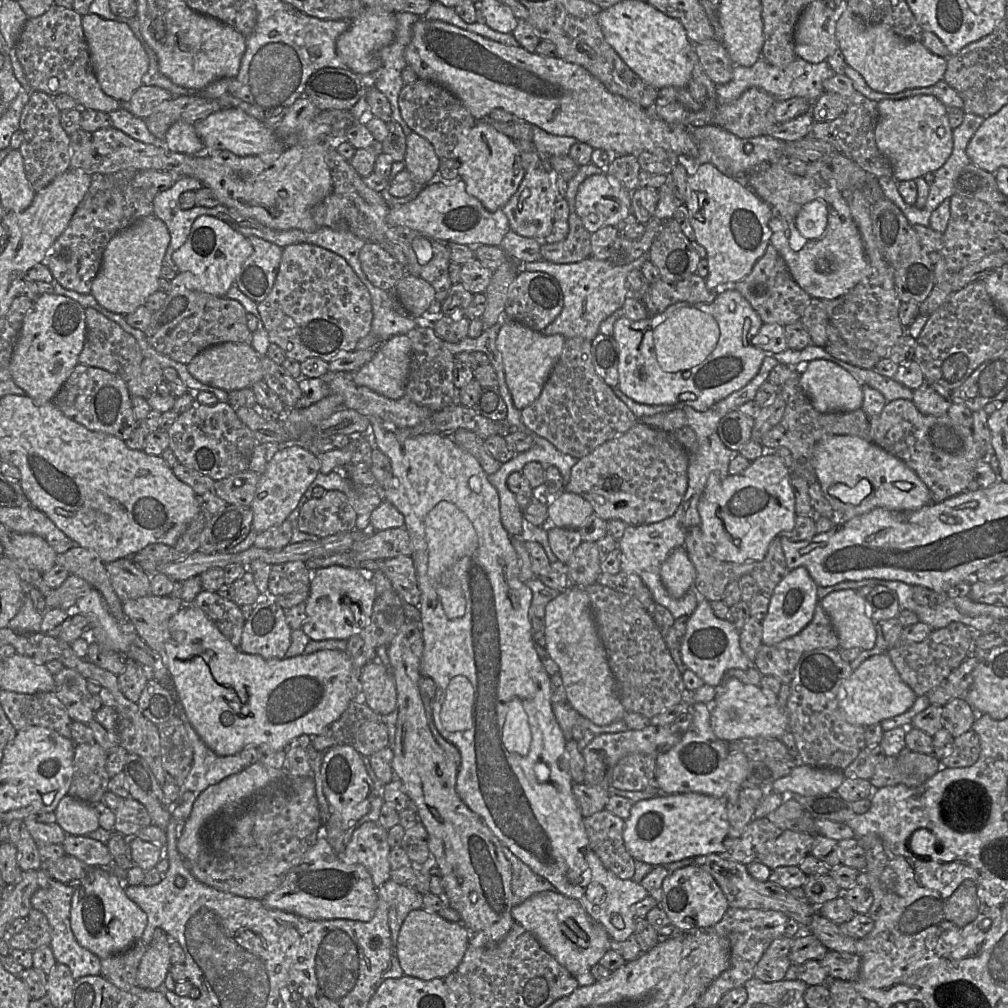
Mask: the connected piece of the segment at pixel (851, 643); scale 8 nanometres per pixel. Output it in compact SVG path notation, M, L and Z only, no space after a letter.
M854 589L834 591L820 600L820 604L829 616L842 649L860 648L870 650L876 643L875 622L870 616L866 598Z

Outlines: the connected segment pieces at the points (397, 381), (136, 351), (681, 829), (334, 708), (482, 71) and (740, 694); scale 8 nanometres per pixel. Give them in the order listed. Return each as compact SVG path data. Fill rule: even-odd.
M394 335L381 343L373 358L353 373L353 381L390 399L405 395L410 369L411 342L407 335Z
M94 308L85 309L86 339L79 355L79 363L104 369L120 377L132 396L148 398L152 390L147 386L141 371L144 360L136 339L124 331L116 322L108 319Z
M682 793L667 796L654 796L633 803L630 816L625 821L624 844L635 861L655 866L667 865L686 858L695 858L724 851L724 840L729 833L726 797L714 797L701 793Z
M185 604L169 621L170 639L165 643L167 655L167 667L172 677L174 686L182 702L186 716L191 725L198 733L203 742L217 755L230 756L239 754L245 747L258 747L267 744L276 751L285 750L289 744L299 736L305 734L317 736L330 729L335 722L353 701L352 696L352 668L353 664L346 652L338 650L320 650L312 654L302 654L292 658L266 660L260 655L247 654L234 647L227 640L215 624L199 608L192 604Z
M421 17L413 25L412 39L406 48L405 59L418 78L444 86L460 99L476 120L489 117L491 111L501 108L550 134L573 137L593 149L606 150L612 156L637 155L656 148L672 151L676 155L697 156L697 146L685 127L674 127L649 115L639 105L609 92L582 66L559 57L531 53L521 46L503 45L443 21L428 21Z
M730 676L724 678L722 685L715 688L717 693L710 705L711 727L719 739L737 741L760 736L780 739L789 731L786 707L782 708L779 705L777 695L761 686L745 684Z

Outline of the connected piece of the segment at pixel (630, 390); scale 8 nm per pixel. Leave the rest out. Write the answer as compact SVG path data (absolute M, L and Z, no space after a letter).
M721 288L710 303L677 302L664 312L639 321L622 317L614 324L614 339L619 349L619 389L640 404L684 404L706 411L717 402L747 385L758 373L768 355L751 344L763 321L742 294L733 288Z

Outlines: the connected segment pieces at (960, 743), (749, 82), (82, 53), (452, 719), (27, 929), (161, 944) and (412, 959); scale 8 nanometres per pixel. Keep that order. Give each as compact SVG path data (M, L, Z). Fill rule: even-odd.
M970 729L954 738L947 755L940 760L944 768L962 768L973 765L980 755L980 739L978 734Z
M762 56L751 66L734 66L732 79L724 85L716 85L716 95L718 105L732 102L738 99L747 89L751 87L760 88L776 101L785 101L795 97L803 97L813 105L824 92L823 82L835 75L827 61L820 63L810 63L796 57L785 67L776 67L769 64Z
M53 4L43 15L29 18L20 33L15 51L33 91L42 91L50 96L68 94L79 103L77 108L80 109L93 109L110 113L120 108L122 103L105 94L98 82L84 36L82 15L72 8L68 9Z
M466 676L453 678L446 689L440 720L449 732L460 732L470 728L473 719L475 689Z
M32 908L24 928L7 938L11 949L34 951L42 946L50 946L51 927L46 916L41 911Z
M165 937L147 948L139 964L137 986L151 990L163 986L172 966L170 944L170 937Z
M418 908L410 911L401 925L396 943L397 958L404 975L421 980L444 979L459 966L469 939L470 932L461 922L450 922L437 913Z

